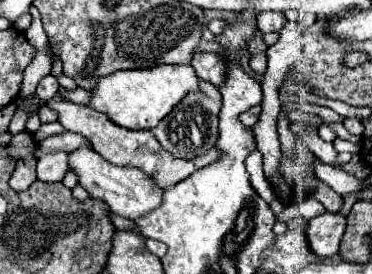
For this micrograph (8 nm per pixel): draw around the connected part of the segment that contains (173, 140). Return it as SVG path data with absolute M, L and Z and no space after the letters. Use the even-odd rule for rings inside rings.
M200 80L200 90L198 92L188 92L176 106L174 110L152 130L162 148L172 152L174 156L188 158L190 156L202 156L210 148L216 146L218 140L218 112L220 112L220 92L216 86L210 82Z

